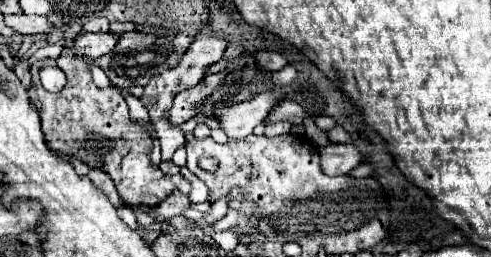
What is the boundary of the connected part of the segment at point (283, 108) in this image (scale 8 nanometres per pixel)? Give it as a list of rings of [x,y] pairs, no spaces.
[[[286,99],[286,101],[282,101],[282,105],[274,107],[274,111],[268,115],[266,123],[268,121],[288,121],[292,125],[302,125],[306,117],[312,117],[312,115],[302,105],[298,105],[296,101]]]

